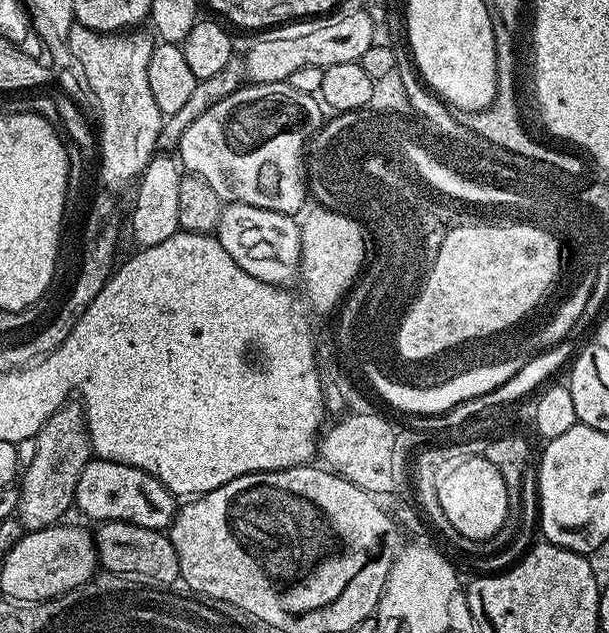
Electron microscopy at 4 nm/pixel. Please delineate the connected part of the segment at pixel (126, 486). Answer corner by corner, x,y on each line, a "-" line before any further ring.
91,459
78,477
75,505
77,509
81,508
93,520
93,523
127,521
139,527
165,531
173,524
173,518
179,512
178,502
173,502
173,497
175,498
174,490
153,473
143,471
134,465
124,465
118,461

